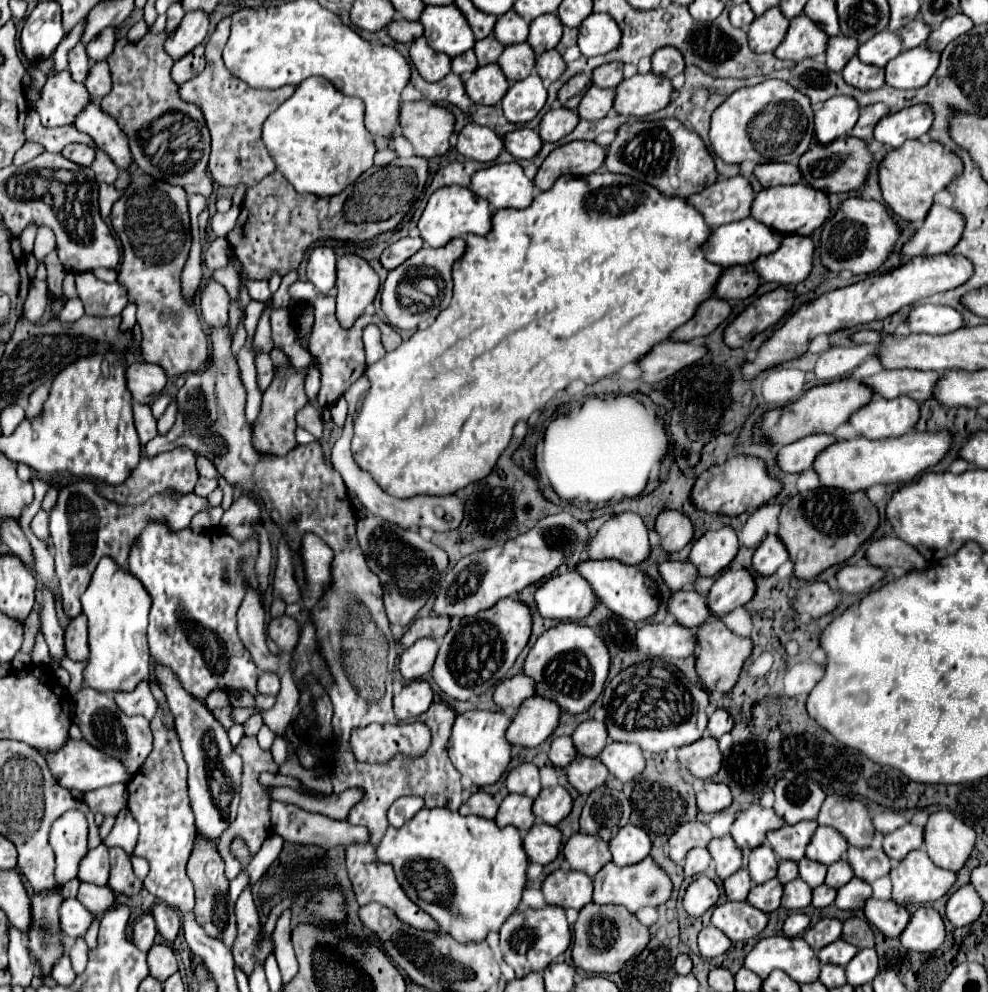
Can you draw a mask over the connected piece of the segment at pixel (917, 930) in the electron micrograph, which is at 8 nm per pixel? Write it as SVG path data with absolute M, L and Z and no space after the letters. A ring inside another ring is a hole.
M931 906L919 908L913 916L905 932L901 934L901 944L907 950L915 952L935 952L945 940L945 924L937 910Z

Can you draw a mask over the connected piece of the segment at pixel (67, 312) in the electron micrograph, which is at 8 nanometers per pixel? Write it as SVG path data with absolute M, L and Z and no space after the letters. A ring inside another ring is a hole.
M73 298L73 300L67 300L67 304L65 304L63 312L59 314L59 318L63 322L73 322L73 320L79 320L83 314L85 314L83 312L83 302L79 298Z

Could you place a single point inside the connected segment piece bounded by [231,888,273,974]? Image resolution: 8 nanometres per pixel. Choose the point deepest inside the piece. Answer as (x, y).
(246, 951)

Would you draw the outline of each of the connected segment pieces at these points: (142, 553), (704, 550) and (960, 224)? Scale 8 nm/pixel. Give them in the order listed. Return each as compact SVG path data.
M161 524L147 526L147 530L143 530L143 534L139 536L139 540L131 550L127 570L141 580L141 584L153 598L149 628L147 628L151 656L153 660L175 670L185 690L201 702L209 696L211 690L225 690L225 692L245 690L253 694L255 704L261 710L269 710L275 704L275 696L265 696L257 692L259 670L237 634L237 610L243 602L247 588L259 594L259 582L255 572L257 556L259 556L259 542L253 538L239 544L235 538L225 534L223 528L211 528L211 532L207 530L201 534L191 530L179 530L177 534L169 534L169 530L165 530L165 526Z
M723 526L715 532L705 532L691 550L689 562L697 566L701 576L715 576L729 566L739 552L739 538L731 526Z
M933 204L925 222L917 228L915 236L903 246L903 256L923 256L923 254L943 254L951 252L961 240L965 230L965 218L953 208Z

